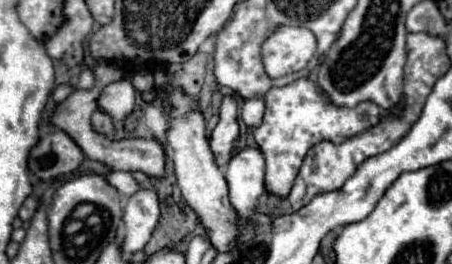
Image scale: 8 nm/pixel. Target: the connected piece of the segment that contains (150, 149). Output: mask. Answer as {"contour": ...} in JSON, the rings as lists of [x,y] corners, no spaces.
{"contour":[[[98,59],[92,65],[92,71],[94,71],[94,85],[90,89],[74,89],[66,97],[66,101],[62,101],[60,105],[54,107],[54,111],[50,115],[50,123],[54,127],[62,129],[64,133],[68,133],[88,159],[104,163],[110,171],[132,171],[132,173],[142,171],[142,173],[146,173],[150,177],[164,177],[166,175],[166,171],[164,171],[166,155],[164,155],[162,145],[156,139],[122,139],[122,141],[114,141],[114,139],[110,139],[110,137],[106,137],[106,135],[92,129],[90,117],[92,117],[92,113],[94,113],[94,109],[98,105],[96,101],[98,101],[102,89],[124,77],[120,65],[104,61],[104,59]]]}

